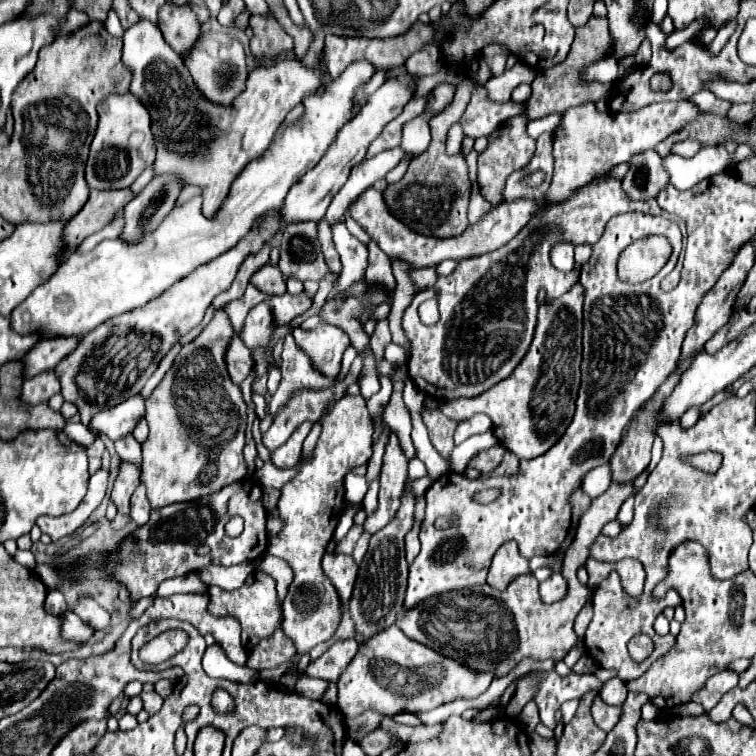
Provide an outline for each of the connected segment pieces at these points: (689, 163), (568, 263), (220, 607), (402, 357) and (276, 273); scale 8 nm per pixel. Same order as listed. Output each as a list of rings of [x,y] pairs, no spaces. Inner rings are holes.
[[[739,145],[736,152],[729,154],[725,146],[701,148],[693,158],[683,158],[671,154],[663,158],[663,166],[669,174],[670,183],[680,191],[693,188],[697,182],[711,178],[725,170],[729,164],[735,164],[755,153],[747,145]]]
[[[563,240],[563,242],[557,242],[553,248],[551,248],[551,262],[557,270],[561,272],[569,272],[573,270],[573,252],[575,252],[575,244]]]
[[[255,570],[239,590],[223,592],[221,588],[211,586],[209,594],[211,594],[209,612],[213,616],[233,616],[235,620],[239,620],[239,624],[241,624],[241,644],[243,644],[245,650],[253,650],[263,638],[273,634],[273,630],[281,622],[281,610],[279,610],[279,602],[277,602],[275,580],[261,570]]]
[[[391,342],[385,350],[385,360],[389,360],[391,364],[403,364],[407,362],[407,350],[395,342]]]
[[[265,264],[265,266],[251,278],[251,284],[253,284],[255,288],[259,288],[261,292],[271,294],[271,296],[287,292],[287,288],[285,288],[285,276],[283,276],[281,270],[279,270],[277,266],[273,266],[273,264]]]

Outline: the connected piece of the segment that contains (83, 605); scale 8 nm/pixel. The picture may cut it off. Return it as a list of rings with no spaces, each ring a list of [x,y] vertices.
[[[90,598],[77,600],[73,612],[79,618],[83,618],[83,622],[93,626],[93,628],[97,628],[97,630],[107,627],[110,623],[109,613],[103,608],[99,608],[97,603]]]

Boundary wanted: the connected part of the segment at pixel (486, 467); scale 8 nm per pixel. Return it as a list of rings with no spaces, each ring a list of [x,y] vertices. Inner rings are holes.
[[[495,444],[493,448],[483,450],[477,456],[473,456],[471,462],[469,462],[469,468],[477,468],[481,474],[489,474],[501,464],[503,452],[505,452],[505,448],[501,444]]]

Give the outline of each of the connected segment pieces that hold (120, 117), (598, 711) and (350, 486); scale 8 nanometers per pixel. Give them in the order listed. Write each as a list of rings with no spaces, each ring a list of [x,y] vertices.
[[[109,94],[101,104],[97,104],[99,124],[89,148],[89,158],[85,164],[85,180],[89,188],[95,190],[119,190],[129,188],[137,176],[155,162],[155,140],[151,134],[151,116],[147,108],[133,96]]]
[[[597,698],[597,700],[593,700],[591,714],[593,714],[595,724],[599,728],[603,728],[605,732],[609,732],[609,730],[613,730],[617,720],[621,718],[621,708],[619,706],[609,706],[601,698]]]
[[[349,474],[345,478],[345,500],[347,502],[361,502],[363,496],[367,492],[367,480],[363,476],[357,476],[357,474]]]

